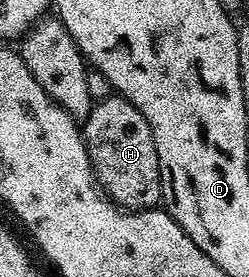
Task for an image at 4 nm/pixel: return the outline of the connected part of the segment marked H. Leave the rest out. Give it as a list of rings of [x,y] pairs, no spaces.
[[[110,96],[94,101],[89,115],[83,119],[83,137],[97,185],[122,210],[152,210],[162,205],[157,145],[153,139],[151,124],[143,120],[143,112],[139,112],[135,104],[131,104],[120,96]]]

